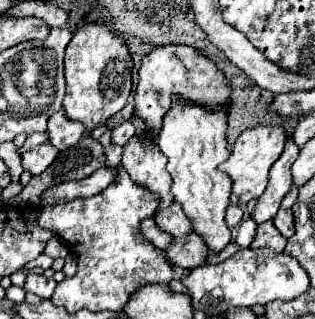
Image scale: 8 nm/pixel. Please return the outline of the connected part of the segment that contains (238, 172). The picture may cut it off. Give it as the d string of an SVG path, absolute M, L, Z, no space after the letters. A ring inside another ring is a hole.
M282 126L248 128L236 138L230 156L224 164L220 164L220 170L232 178L232 194L238 198L240 204L248 204L252 198L258 198L264 192L268 184L268 170L282 154L286 138L288 134L284 132Z

